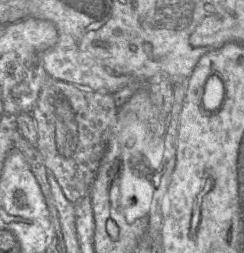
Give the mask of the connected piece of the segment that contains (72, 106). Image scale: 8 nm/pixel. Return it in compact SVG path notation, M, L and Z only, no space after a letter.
M50 76L42 85L32 110L38 132L36 146L47 169L73 204L89 195L108 143L117 129L118 111L114 96L108 92L85 91Z

